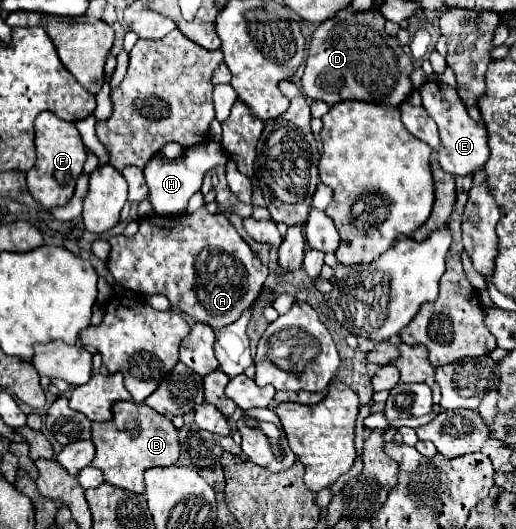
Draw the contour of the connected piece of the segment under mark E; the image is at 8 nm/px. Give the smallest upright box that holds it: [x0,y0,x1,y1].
[419,80,489,176]

